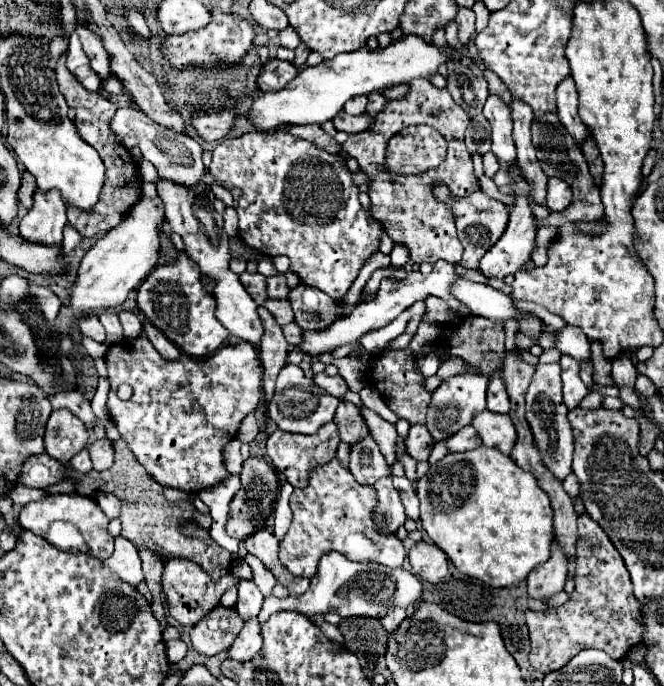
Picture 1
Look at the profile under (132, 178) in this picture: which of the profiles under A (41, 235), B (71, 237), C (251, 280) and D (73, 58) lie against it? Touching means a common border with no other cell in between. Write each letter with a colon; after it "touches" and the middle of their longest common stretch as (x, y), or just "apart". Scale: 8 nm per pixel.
A: touches (66, 213)
B: touches (75, 229)
C: apart
D: touches (75, 77)

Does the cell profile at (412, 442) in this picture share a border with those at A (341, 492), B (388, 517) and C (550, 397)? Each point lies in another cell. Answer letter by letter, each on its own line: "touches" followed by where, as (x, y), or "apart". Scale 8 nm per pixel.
A: apart
B: apart
C: apart

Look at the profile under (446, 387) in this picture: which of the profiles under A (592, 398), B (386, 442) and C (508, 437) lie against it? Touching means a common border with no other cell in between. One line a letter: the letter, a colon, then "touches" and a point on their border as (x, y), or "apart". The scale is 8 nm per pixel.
A: apart
B: apart
C: touches (477, 414)

